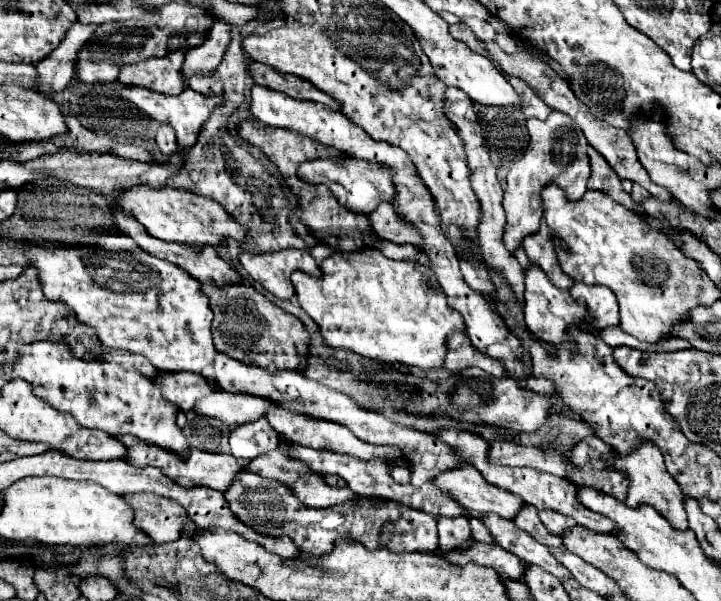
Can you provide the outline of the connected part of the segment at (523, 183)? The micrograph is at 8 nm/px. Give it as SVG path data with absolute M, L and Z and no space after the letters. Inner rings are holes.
M552 112L548 120L528 120L528 132L530 132L530 146L526 154L512 164L506 180L508 186L504 190L504 211L506 224L504 226L504 246L514 254L522 240L530 234L536 234L542 220L542 198L540 192L548 184L556 184L564 190L568 200L580 200L586 192L586 182L590 176L590 160L586 154L588 140L584 140L584 134L580 134L580 128L576 128L574 120L568 120L562 112Z

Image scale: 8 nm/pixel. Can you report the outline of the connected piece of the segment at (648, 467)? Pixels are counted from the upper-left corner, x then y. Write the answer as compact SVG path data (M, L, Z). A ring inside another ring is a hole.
M640 444L640 448L636 448L636 452L632 452L632 456L616 456L612 460L614 460L614 466L618 466L618 470L622 470L628 476L630 490L628 490L626 504L630 508L640 508L640 506L648 504L648 506L656 508L672 524L672 528L676 528L676 530L688 528L688 518L686 518L686 510L684 510L684 494L680 492L676 480L672 480L672 476L664 468L664 458L660 456L658 448L652 448L652 444Z

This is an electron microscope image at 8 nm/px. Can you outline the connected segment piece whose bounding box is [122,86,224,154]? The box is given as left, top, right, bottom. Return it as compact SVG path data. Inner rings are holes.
M130 86L130 88L122 90L122 96L126 100L130 100L132 104L136 104L140 110L144 110L150 118L170 124L178 134L178 146L180 146L180 152L184 152L184 154L196 144L198 132L200 132L202 124L208 120L210 112L224 102L222 96L204 96L204 94L198 94L198 92L190 90L190 88L186 88L182 94L176 94L176 96L160 96L158 92Z

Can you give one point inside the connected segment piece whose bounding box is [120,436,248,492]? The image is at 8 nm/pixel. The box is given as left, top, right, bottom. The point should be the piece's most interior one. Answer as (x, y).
(218, 471)

